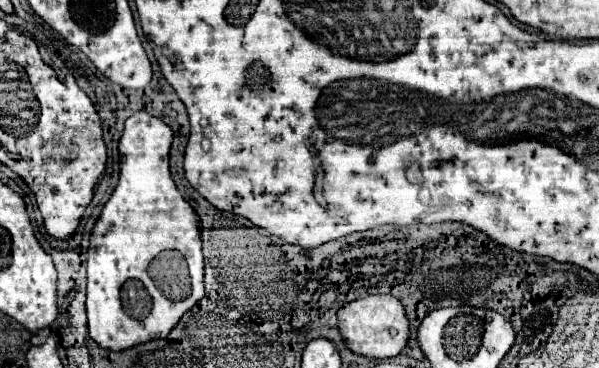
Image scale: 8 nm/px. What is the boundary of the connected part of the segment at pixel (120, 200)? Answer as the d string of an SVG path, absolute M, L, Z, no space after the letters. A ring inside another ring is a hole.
M135 112L127 118L119 140L121 172L117 188L99 214L87 250L87 326L89 336L107 350L125 350L135 344L165 338L179 318L193 308L205 294L203 288L203 254L199 216L189 202L183 200L169 172L169 148L173 142L171 128L157 116ZM161 250L181 250L191 272L191 294L181 300L169 300L159 294L159 288L145 276L147 264ZM127 278L143 280L153 298L151 314L143 320L133 320L121 308L121 286Z

